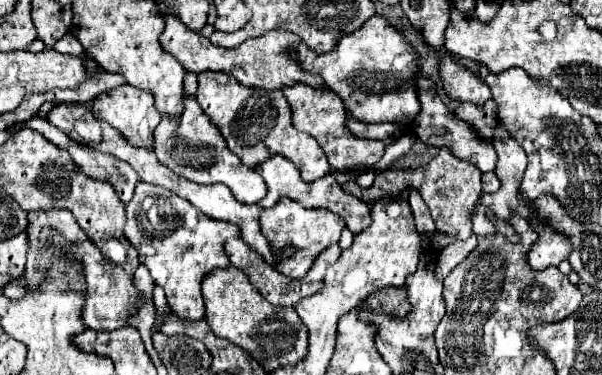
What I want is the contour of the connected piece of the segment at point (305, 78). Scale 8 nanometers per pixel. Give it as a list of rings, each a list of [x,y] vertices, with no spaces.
[[[165,16],[165,32],[161,34],[159,40],[161,40],[161,46],[165,46],[165,52],[175,56],[185,70],[191,70],[197,74],[203,70],[225,72],[225,74],[233,76],[237,82],[241,82],[243,86],[259,86],[259,88],[267,88],[267,90],[279,90],[283,86],[293,86],[297,82],[311,84],[315,88],[323,86],[321,78],[317,78],[315,74],[303,72],[297,62],[289,60],[287,48],[297,46],[301,42],[301,38],[295,36],[293,32],[273,30],[273,32],[265,32],[263,36],[249,38],[235,48],[219,48],[219,46],[211,44],[205,36],[201,36],[197,32],[189,32],[189,28],[185,28],[185,24],[181,24],[179,18]]]

